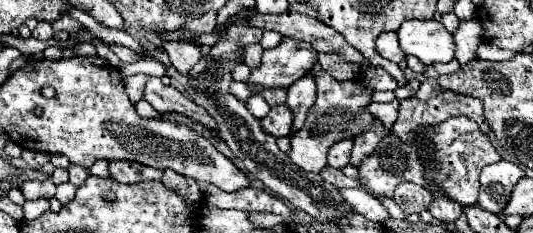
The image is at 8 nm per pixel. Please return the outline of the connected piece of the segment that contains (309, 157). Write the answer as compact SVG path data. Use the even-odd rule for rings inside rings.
M319 62L313 64L311 72L307 72L317 82L317 100L311 106L303 130L295 132L291 136L291 160L305 172L319 174L327 166L327 152L331 144L337 144L339 140L353 140L361 132L367 132L371 128L371 120L375 120L373 114L367 112L367 106L373 102L373 88L363 86L363 82L357 80L345 80L339 82L331 74L327 74Z

